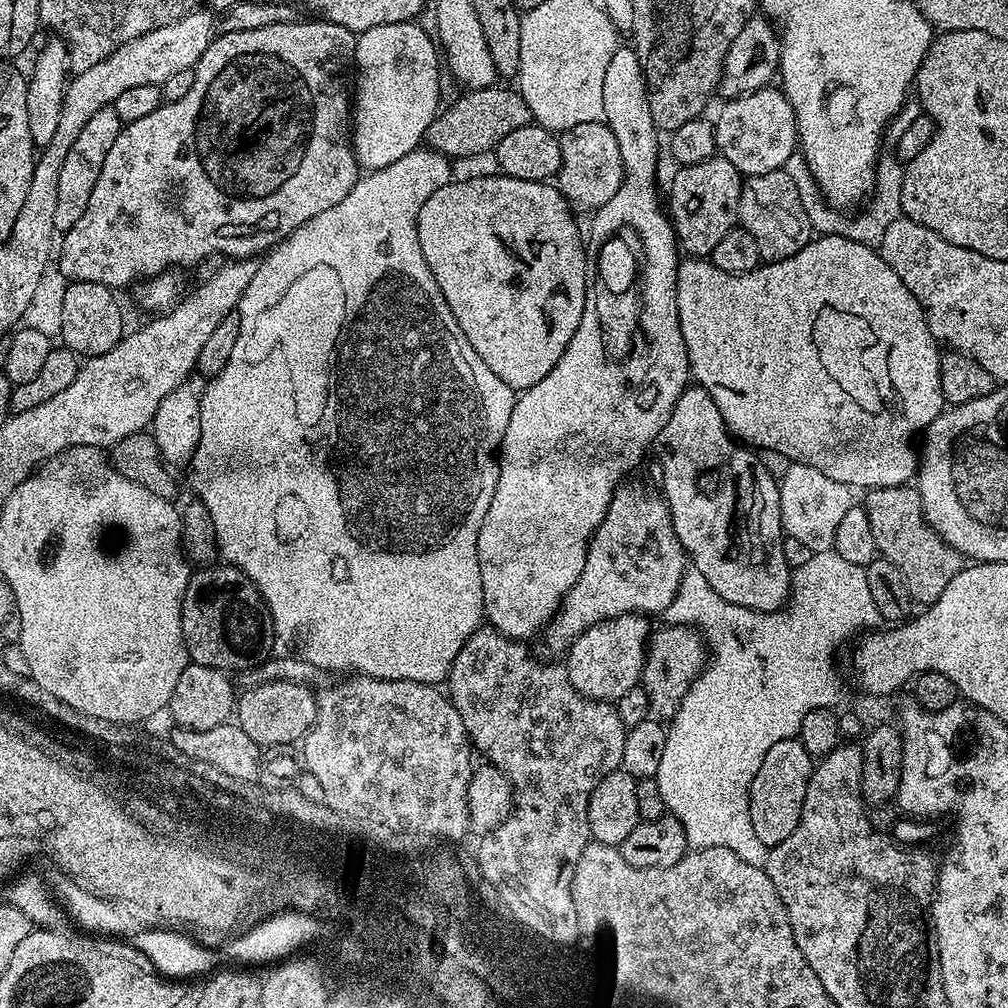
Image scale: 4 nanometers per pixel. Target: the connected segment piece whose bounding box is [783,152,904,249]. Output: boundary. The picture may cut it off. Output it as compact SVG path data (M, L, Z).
M799 152L792 153L784 164L783 171L789 174L796 187L798 187L799 197L802 198L802 206L806 209L807 217L810 218L813 229L819 235L842 236L850 238L851 241L856 241L859 244L864 244L867 248L879 249L882 237L885 236L888 227L890 227L895 220L901 219L904 168L899 159L892 158L892 161L888 164L888 184L881 183L863 205L863 208L865 207L864 211L857 211L854 214L857 214L857 216L852 218L848 217L852 215L848 215L828 204L821 195L816 180L813 178L813 175L810 174L808 163L806 163L804 156Z

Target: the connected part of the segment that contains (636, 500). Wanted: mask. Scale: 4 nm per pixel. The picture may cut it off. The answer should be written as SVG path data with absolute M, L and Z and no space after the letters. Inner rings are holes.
M625 482L616 489L606 510L606 518L588 543L586 566L578 582L566 594L546 637L552 652L567 653L568 647L587 628L631 612L663 614L674 602L686 571L686 553L678 534L674 534L668 501L659 491L642 484Z

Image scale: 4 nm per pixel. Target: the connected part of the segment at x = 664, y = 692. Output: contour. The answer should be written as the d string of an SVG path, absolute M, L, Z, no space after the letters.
M674 624L664 626L661 632L653 631L644 657L642 677L642 687L648 695L651 715L656 718L675 716L692 681L704 671L705 667L706 645L696 629L685 628L683 624Z

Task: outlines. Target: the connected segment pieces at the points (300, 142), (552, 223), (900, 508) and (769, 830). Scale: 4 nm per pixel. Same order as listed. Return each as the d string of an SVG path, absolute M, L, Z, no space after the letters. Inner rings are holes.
M319 18L313 19L313 21L313 24L307 24L307 22L279 24L278 26L265 26L263 30L242 30L241 32L225 32L217 35L212 43L208 45L208 49L200 56L200 60L195 66L196 81L194 82L194 86L190 86L190 90L183 98L178 98L178 102L161 103L160 108L154 110L154 114L146 114L146 118L138 118L138 122L130 122L121 127L118 138L114 138L114 146L110 146L110 154L106 154L106 162L102 162L102 174L98 174L98 182L94 182L94 191L90 193L90 202L86 202L86 210L82 213L82 218L78 218L78 222L74 222L74 226L70 226L70 230L63 233L62 239L59 241L58 260L60 256L60 272L65 276L65 281L98 282L110 289L121 290L120 288L126 287L127 284L129 286L135 285L145 278L159 276L161 272L188 268L191 264L196 264L199 260L206 259L207 256L224 256L220 258L256 258L275 248L291 232L298 230L306 222L310 222L310 218L318 218L318 214L322 214L322 210L330 210L330 206L338 206L338 202L342 202L342 198L346 198L346 194L350 194L350 190L356 185L356 181L362 175L362 169L357 164L356 154L352 150L352 141L350 139L350 92L349 89L348 92L344 89L344 71L347 68L349 71L350 65L353 63L358 36L357 33L346 30L346 26L330 24L327 20Z
M503 174L496 176L476 176L473 180L453 179L446 186L434 190L426 202L422 202L422 210L418 214L418 246L422 246L422 258L430 266L442 294L446 298L446 306L450 306L450 314L462 326L462 334L466 334L466 342L474 346L474 354L506 382L514 390L523 390L542 382L550 370L562 358L566 346L570 346L570 338L574 338L574 330L578 330L578 322L582 322L582 310L588 293L590 279L590 260L584 257L586 244L580 241L580 228L576 225L574 209L567 198L561 194L555 183L543 180L523 180L522 178L510 178Z
M899 484L896 488L874 488L865 496L868 497L862 500L862 506L868 512L870 530L874 530L877 553L898 566L917 605L933 604L950 586L950 578L965 567L965 557L949 548L926 522L922 498L915 487Z
M799 738L774 742L774 746L766 750L766 758L762 758L762 766L758 766L754 782L750 782L748 813L750 826L754 826L754 834L758 834L758 842L765 844L768 849L778 846L778 842L786 842L786 838L794 834L794 826L798 826L798 818L802 818L802 802L806 798L806 786L810 782L813 767L814 757L807 752L806 746Z

